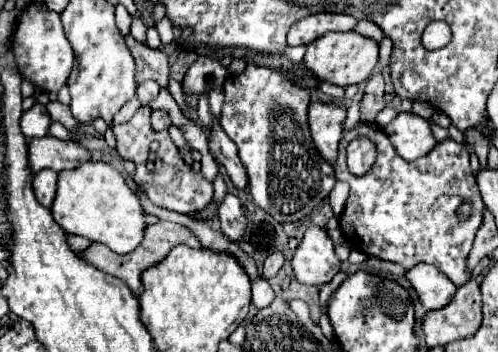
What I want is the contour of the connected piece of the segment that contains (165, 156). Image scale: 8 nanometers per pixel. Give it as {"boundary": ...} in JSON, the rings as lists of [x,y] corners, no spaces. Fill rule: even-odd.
{"boundary":[[[141,106],[129,122],[113,126],[119,156],[135,164],[135,182],[139,188],[145,190],[145,194],[153,204],[181,214],[203,210],[213,200],[213,184],[205,180],[201,172],[193,170],[183,162],[177,146],[169,138],[169,132],[155,132],[151,128],[149,116],[151,108]]]}

